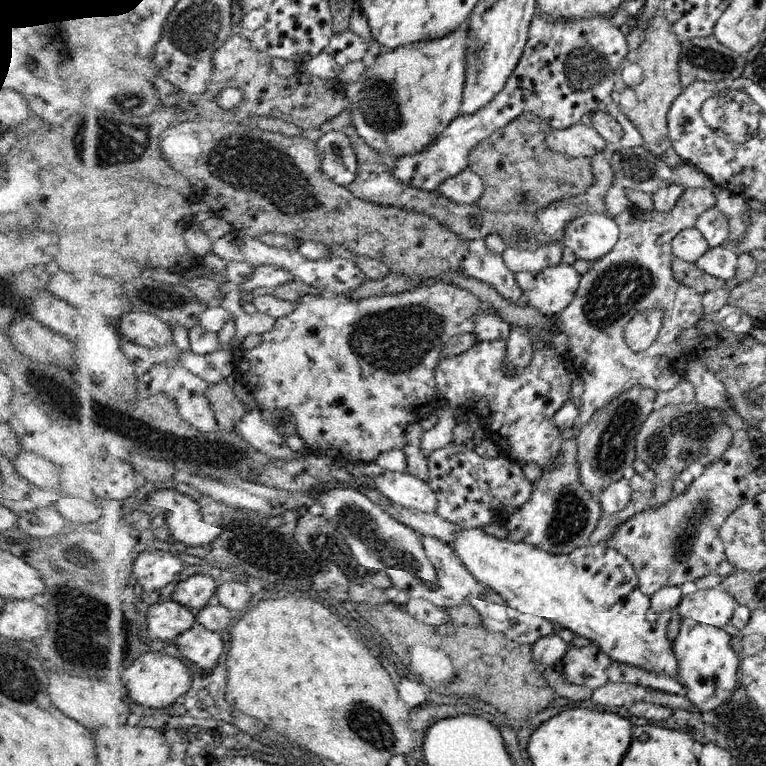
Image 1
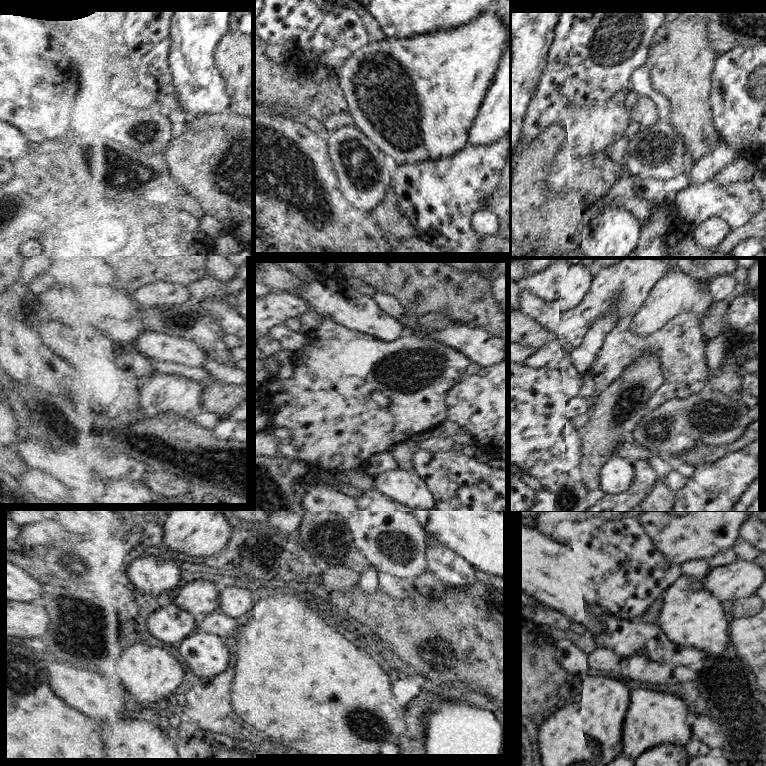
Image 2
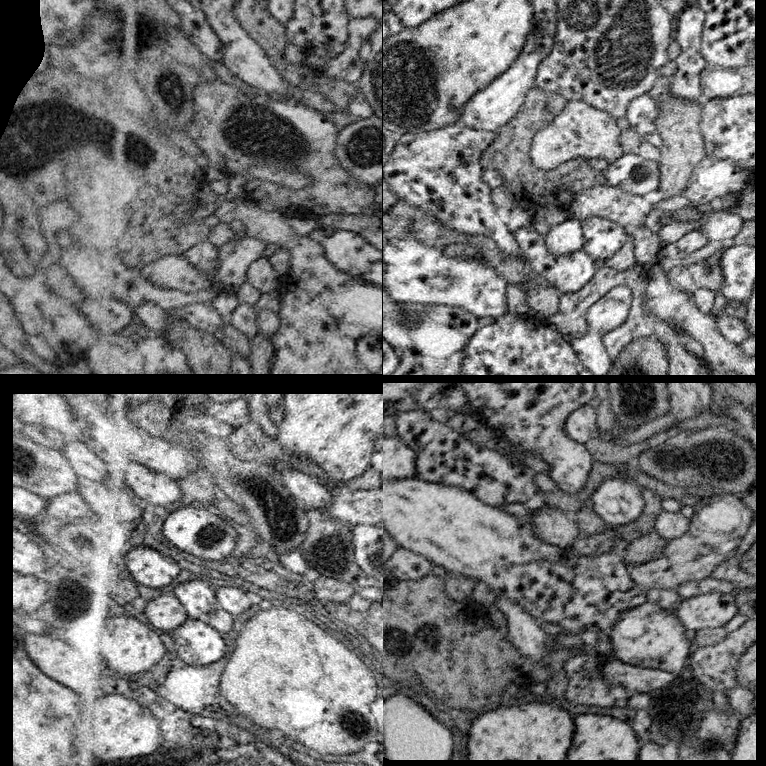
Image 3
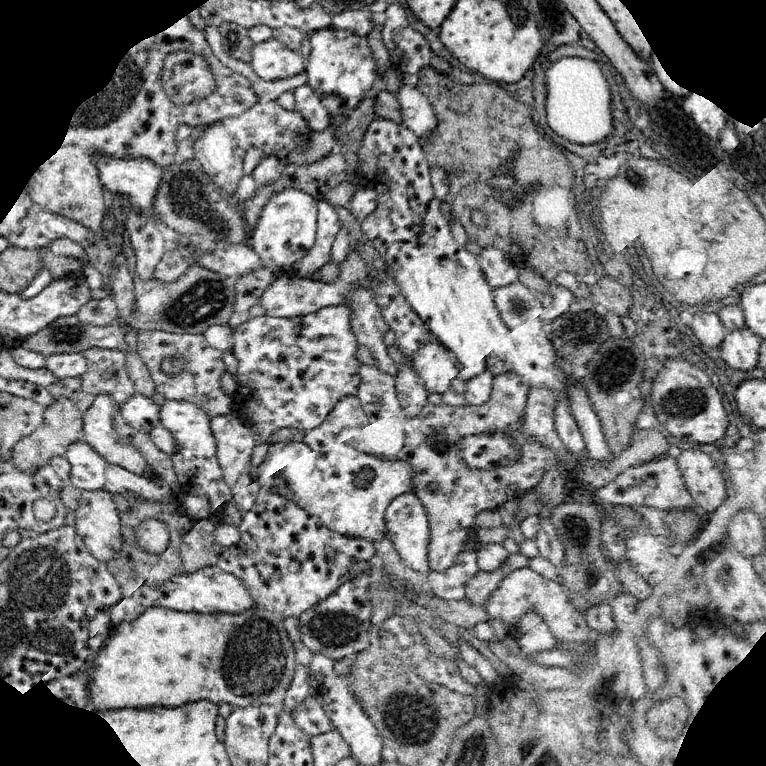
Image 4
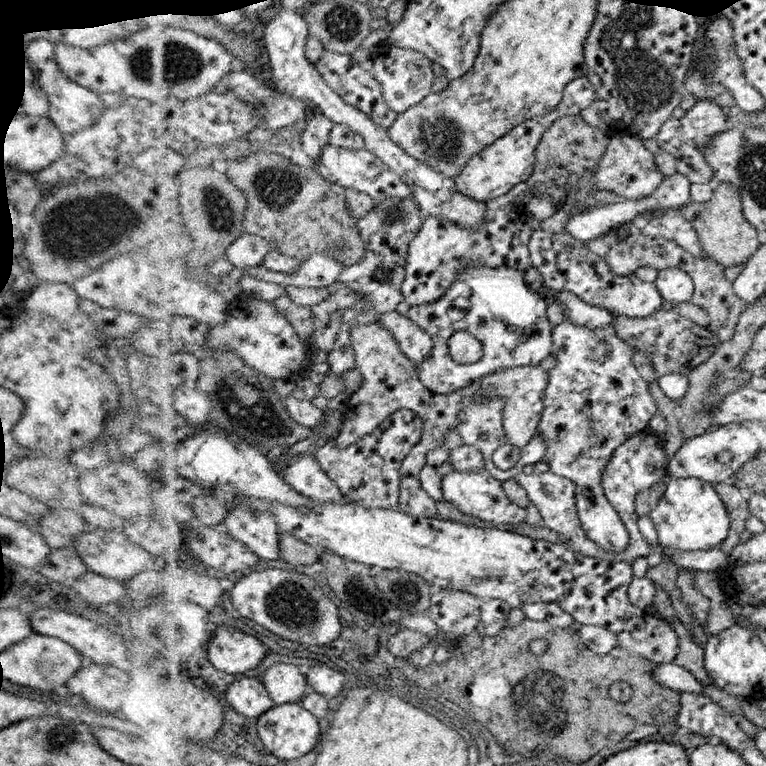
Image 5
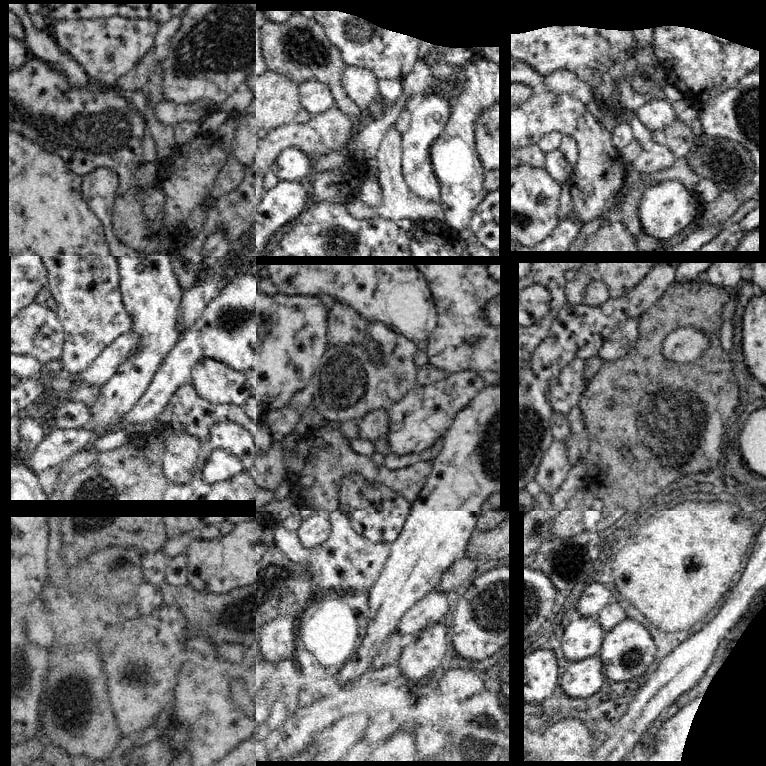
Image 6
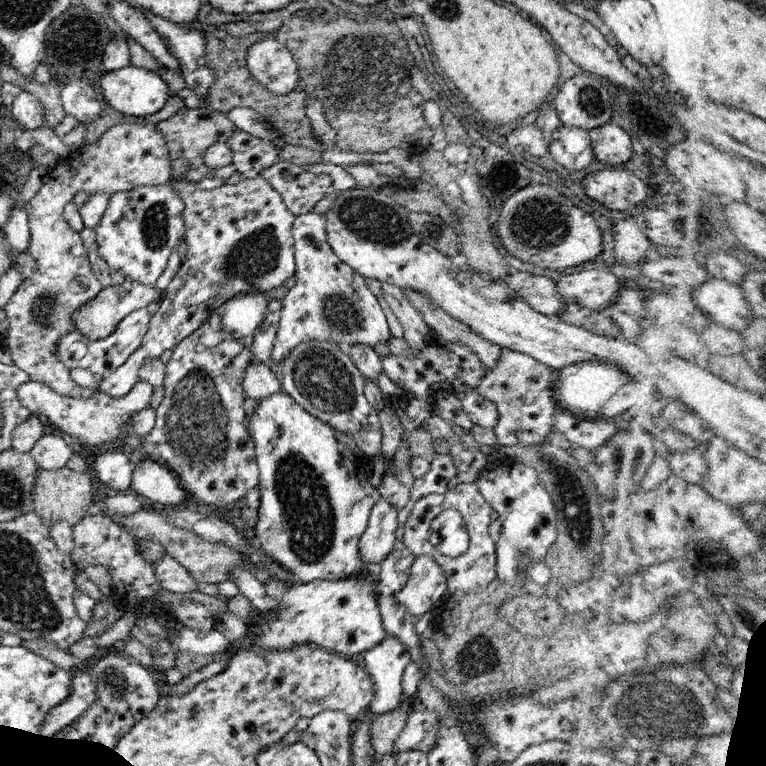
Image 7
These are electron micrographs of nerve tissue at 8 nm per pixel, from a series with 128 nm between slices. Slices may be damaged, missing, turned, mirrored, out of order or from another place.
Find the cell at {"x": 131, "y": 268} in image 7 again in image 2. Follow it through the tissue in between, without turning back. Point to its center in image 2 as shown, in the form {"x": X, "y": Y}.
{"x": 617, "y": 475}

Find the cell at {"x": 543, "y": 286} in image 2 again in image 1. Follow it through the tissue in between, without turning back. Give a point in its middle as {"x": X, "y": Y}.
{"x": 516, "y": 260}

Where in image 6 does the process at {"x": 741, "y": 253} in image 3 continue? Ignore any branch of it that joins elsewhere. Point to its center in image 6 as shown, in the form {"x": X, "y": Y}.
{"x": 386, "y": 41}

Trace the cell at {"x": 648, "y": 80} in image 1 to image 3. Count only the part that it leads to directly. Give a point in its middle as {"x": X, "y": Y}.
{"x": 683, "y": 152}

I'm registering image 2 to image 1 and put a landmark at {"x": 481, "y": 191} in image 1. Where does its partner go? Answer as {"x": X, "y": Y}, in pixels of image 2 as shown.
{"x": 502, "y": 228}

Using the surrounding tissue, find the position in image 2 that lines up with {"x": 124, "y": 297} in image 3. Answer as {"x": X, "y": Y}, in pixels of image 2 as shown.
{"x": 103, "y": 324}

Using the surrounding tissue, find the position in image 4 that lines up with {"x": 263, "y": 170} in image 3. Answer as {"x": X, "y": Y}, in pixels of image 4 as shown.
{"x": 425, "y": 660}

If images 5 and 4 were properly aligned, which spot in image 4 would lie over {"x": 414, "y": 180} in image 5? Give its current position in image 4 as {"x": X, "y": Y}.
{"x": 299, "y": 646}

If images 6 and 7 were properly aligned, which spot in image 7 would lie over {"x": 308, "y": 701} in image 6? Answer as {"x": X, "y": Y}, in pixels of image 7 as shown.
{"x": 664, "y": 399}

